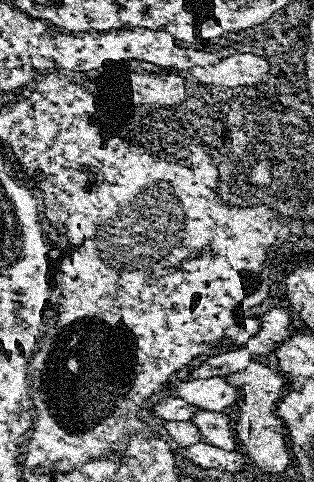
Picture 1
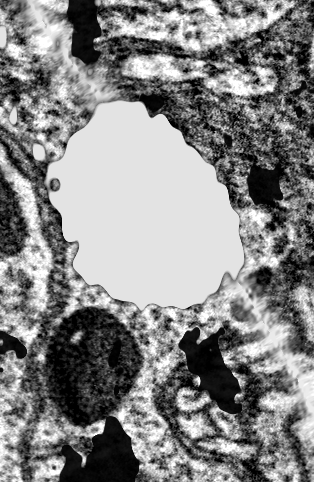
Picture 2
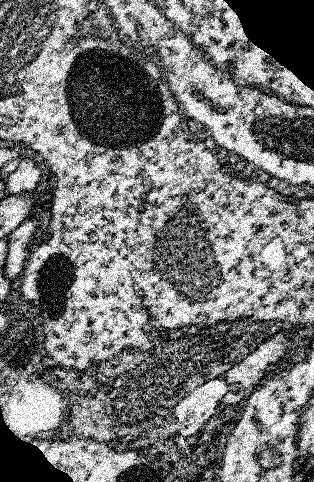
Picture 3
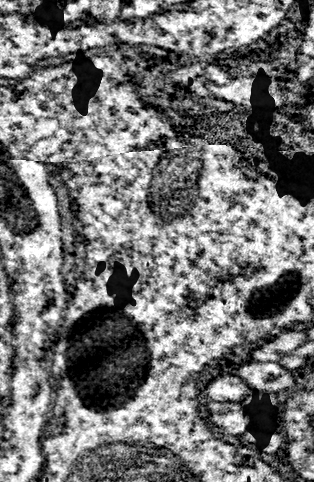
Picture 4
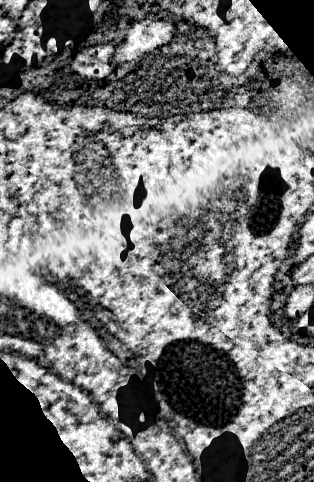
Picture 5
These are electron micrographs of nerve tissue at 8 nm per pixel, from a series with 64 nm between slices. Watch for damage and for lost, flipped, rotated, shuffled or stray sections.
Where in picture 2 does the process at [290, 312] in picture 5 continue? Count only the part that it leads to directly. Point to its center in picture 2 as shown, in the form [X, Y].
[186, 400]

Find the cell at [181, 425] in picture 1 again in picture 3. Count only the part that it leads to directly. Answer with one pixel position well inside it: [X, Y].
[3, 161]

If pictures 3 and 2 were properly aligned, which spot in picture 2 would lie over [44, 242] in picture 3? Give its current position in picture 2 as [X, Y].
[235, 338]

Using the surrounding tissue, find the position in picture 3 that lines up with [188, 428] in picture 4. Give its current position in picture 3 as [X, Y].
[14, 132]

